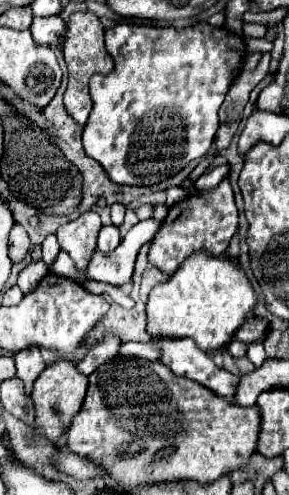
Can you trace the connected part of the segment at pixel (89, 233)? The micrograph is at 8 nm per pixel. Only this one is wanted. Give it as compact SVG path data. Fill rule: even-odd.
M86 211L78 219L60 225L56 231L60 249L64 249L78 269L86 269L92 251L96 249L96 237L100 231L100 215L96 211Z

